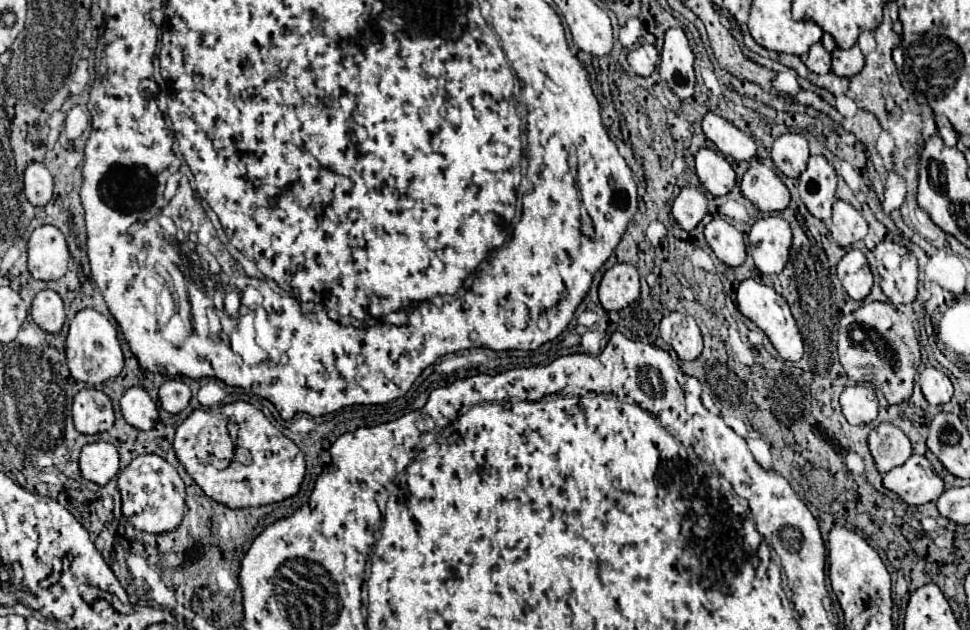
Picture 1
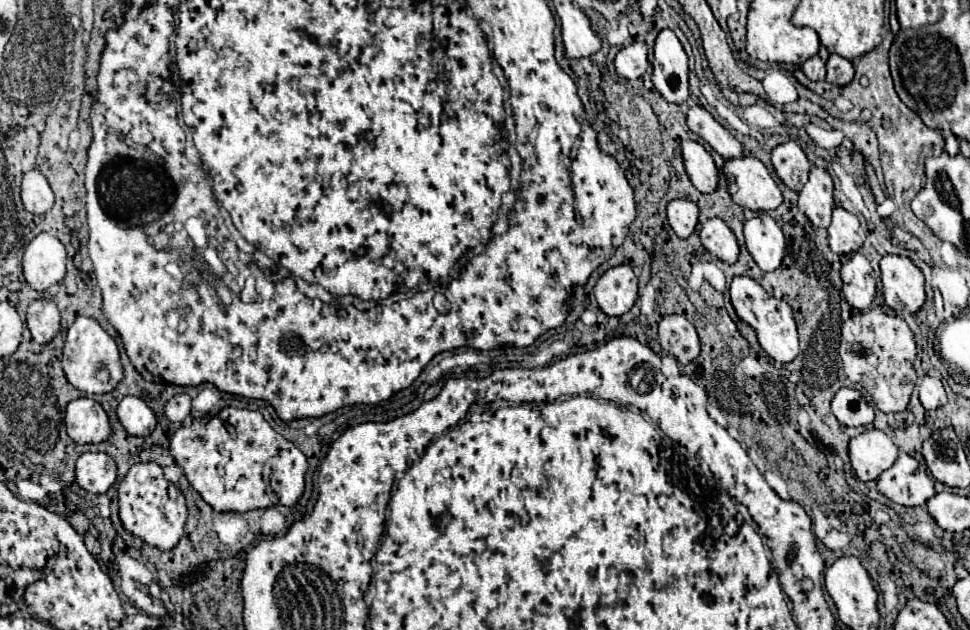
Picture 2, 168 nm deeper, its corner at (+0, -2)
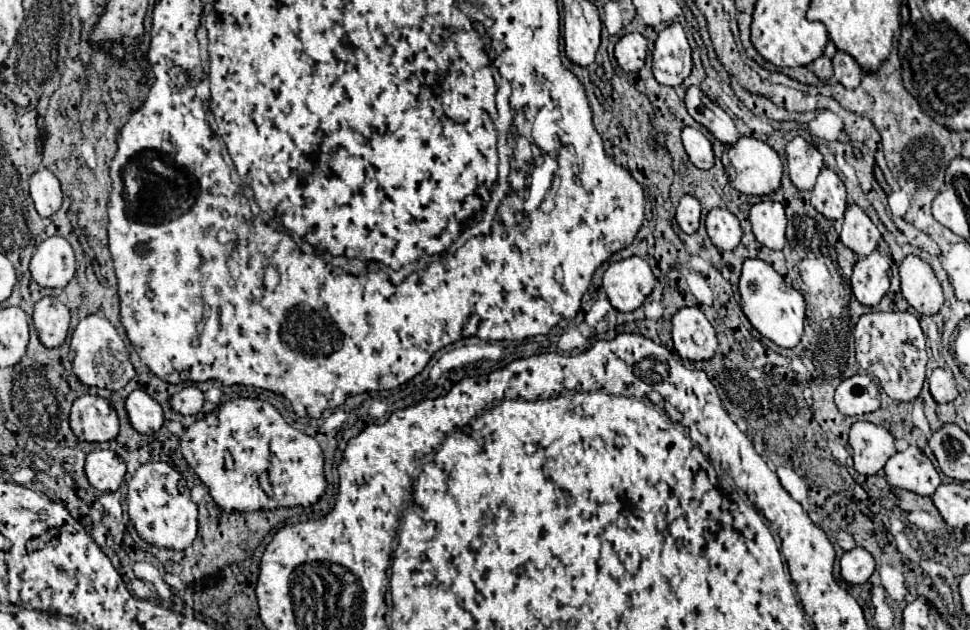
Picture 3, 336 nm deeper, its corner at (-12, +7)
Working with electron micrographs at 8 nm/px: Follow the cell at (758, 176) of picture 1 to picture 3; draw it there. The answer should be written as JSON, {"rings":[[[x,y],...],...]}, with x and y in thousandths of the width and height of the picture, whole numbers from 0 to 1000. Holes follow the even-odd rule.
{"rings":[[[763,217],[757,230],[748,230],[748,237],[744,243],[744,259],[753,281],[753,294],[767,310],[784,310],[784,313],[794,310],[794,306],[802,303],[806,294],[804,287],[808,278],[808,262],[804,256],[802,243],[788,224],[781,224],[775,217]]]}

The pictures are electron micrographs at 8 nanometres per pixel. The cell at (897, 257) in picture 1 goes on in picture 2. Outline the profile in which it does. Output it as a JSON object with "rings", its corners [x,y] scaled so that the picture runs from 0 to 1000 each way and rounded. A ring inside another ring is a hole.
{"rings":[[[915,403],[907,416],[911,476],[924,498],[944,498],[953,476],[953,435],[934,406]]]}

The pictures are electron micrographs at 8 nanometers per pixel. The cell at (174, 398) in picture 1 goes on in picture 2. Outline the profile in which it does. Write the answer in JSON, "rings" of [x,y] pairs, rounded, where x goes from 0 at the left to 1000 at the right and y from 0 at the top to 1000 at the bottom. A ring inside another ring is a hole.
{"rings":[[[184,625],[173,635],[171,641],[171,660],[177,670],[188,670],[196,657],[196,629],[194,625]]]}

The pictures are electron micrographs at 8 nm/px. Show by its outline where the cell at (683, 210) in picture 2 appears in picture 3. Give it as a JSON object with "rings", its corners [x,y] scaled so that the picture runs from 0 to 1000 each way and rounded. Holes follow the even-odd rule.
{"rings":[[[705,310],[697,329],[697,348],[705,370],[718,370],[722,360],[722,335],[724,325],[718,313]]]}

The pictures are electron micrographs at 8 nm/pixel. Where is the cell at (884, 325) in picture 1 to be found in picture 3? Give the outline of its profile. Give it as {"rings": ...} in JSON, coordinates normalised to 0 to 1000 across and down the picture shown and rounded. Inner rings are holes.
{"rings":[[[899,494],[885,506],[880,522],[882,573],[907,605],[907,614],[922,637],[942,637],[948,627],[955,592],[955,535],[946,506],[930,494]]]}

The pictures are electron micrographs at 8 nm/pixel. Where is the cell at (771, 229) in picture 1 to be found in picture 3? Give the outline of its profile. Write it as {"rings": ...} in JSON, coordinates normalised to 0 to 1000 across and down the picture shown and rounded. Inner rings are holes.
{"rings":[[[784,319],[773,332],[773,354],[779,379],[796,398],[806,398],[810,389],[810,351],[808,329],[798,319]]]}

